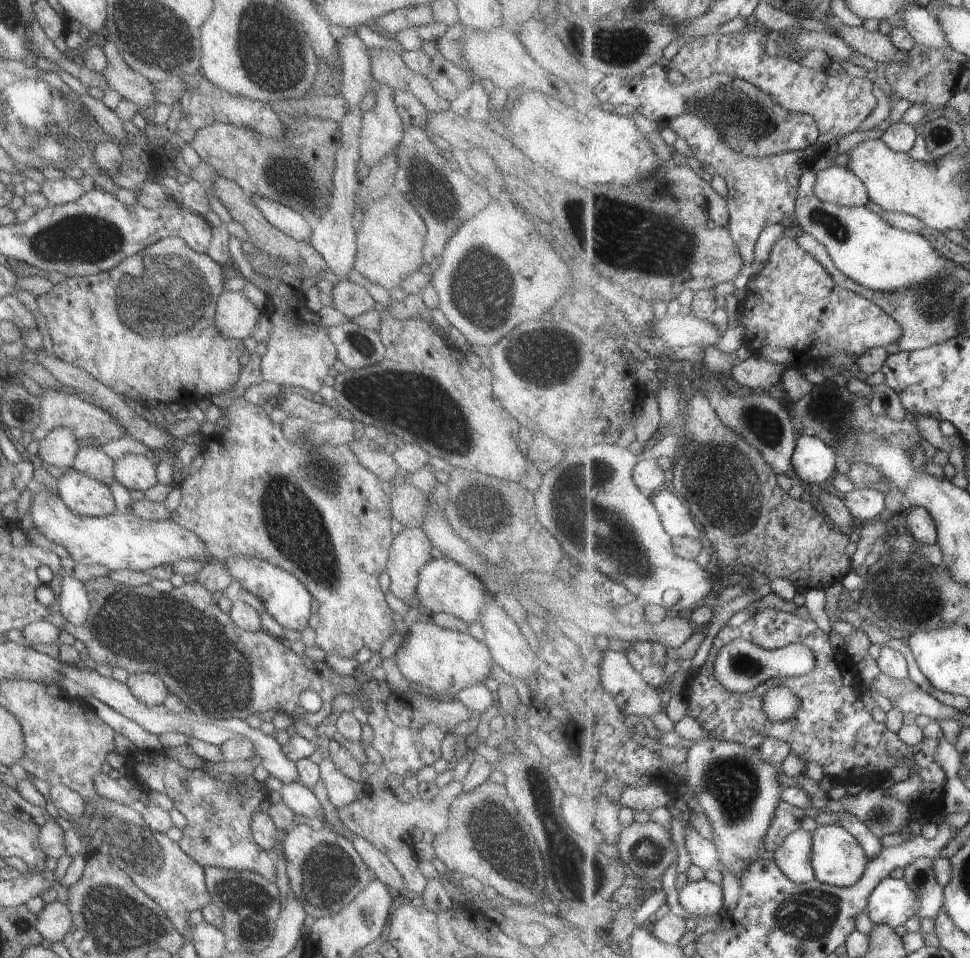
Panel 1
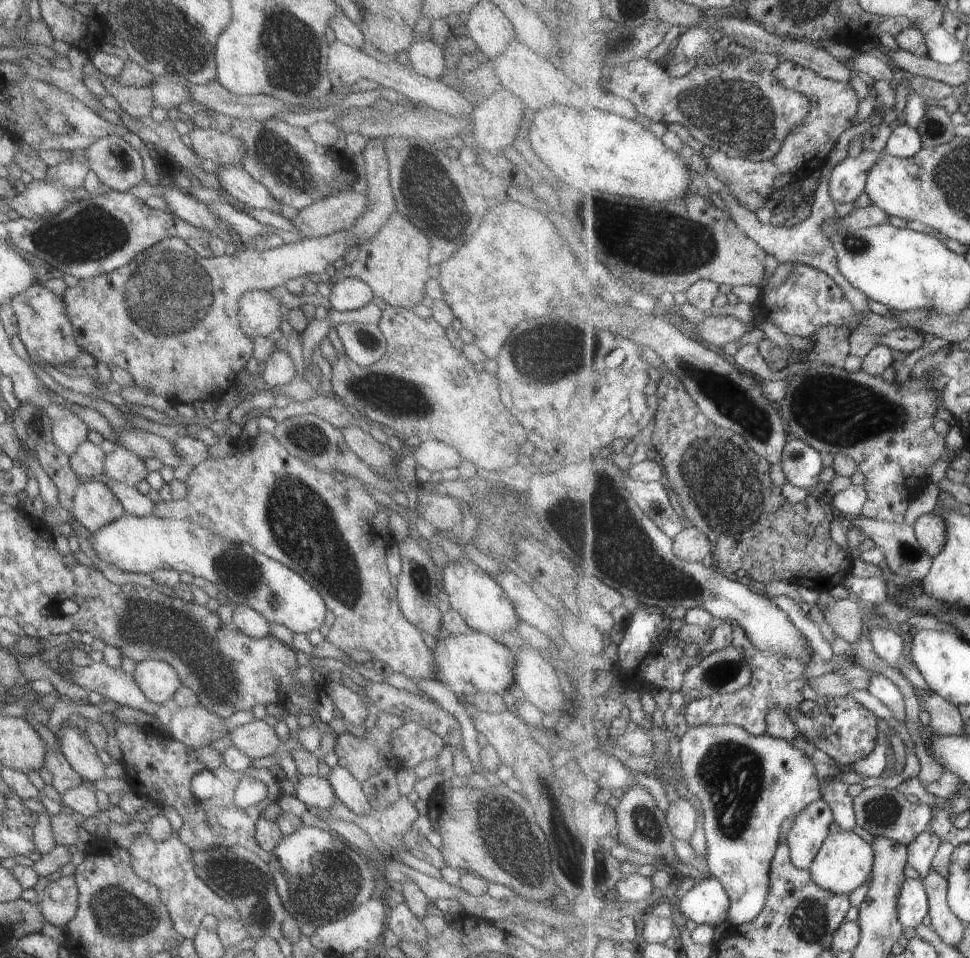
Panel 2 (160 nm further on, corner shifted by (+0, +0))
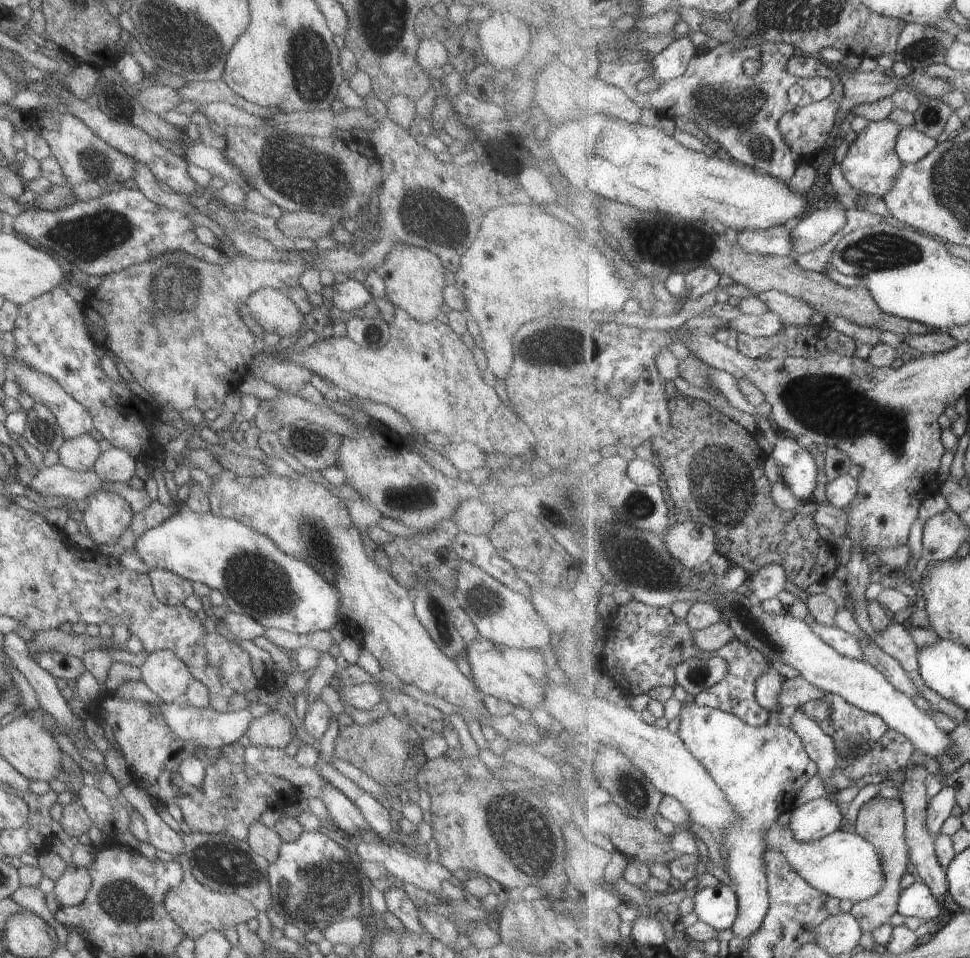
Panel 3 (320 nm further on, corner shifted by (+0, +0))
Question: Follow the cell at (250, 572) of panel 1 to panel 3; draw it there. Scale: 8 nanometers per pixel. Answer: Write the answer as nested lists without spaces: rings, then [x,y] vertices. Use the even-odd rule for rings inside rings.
[[[183,507],[160,525],[142,532],[134,540],[132,548],[150,567],[149,570],[169,570],[190,582],[201,582],[210,589],[215,588],[222,594],[228,609],[256,620],[265,630],[273,627],[302,635],[338,626],[340,596],[337,589],[317,571],[313,572],[313,566],[309,568],[303,560],[282,553],[271,539],[236,520],[213,513],[196,513]]]

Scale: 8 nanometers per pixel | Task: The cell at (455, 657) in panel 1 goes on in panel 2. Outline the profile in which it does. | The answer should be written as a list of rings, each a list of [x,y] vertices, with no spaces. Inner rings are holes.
[[[468,630],[460,635],[443,635],[437,638],[431,658],[434,662],[434,678],[441,681],[457,696],[476,692],[501,695],[514,684],[514,652],[497,640],[483,633]]]

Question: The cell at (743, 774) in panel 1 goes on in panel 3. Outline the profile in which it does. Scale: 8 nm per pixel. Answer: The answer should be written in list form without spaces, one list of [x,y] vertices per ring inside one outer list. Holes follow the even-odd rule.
[[[693,697],[687,698],[679,716],[678,735],[736,808],[736,822],[717,839],[725,842],[728,854],[725,872],[731,878],[740,902],[738,919],[730,930],[735,937],[746,939],[761,930],[770,907],[764,854],[771,849],[764,834],[785,811],[793,810],[801,788],[809,778],[819,774],[820,768],[809,756],[801,737],[791,727],[776,720],[756,727],[733,713],[701,706]]]

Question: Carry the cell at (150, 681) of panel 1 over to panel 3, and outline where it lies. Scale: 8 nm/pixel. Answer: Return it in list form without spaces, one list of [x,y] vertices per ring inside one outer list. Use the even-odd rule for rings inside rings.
[[[165,649],[150,651],[138,667],[140,681],[162,701],[169,702],[183,696],[187,685],[194,680],[185,664]]]

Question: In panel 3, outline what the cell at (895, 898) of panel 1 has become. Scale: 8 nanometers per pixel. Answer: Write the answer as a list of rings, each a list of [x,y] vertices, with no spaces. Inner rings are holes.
[[[923,880],[914,882],[900,896],[899,913],[936,923],[944,914],[944,906],[933,889]]]

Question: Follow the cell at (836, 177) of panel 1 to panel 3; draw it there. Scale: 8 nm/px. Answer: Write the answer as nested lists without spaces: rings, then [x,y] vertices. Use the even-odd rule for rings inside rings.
[[[893,112],[879,121],[871,121],[867,128],[857,135],[855,141],[849,144],[840,166],[854,189],[873,197],[883,198],[893,188],[894,179],[905,164],[896,149],[903,127],[891,118],[892,114]]]

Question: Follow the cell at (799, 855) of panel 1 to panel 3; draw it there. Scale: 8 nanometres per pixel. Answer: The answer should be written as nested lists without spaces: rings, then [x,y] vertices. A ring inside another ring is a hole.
[[[829,797],[811,799],[792,811],[790,829],[800,841],[817,840],[838,831],[844,813],[840,804]]]

